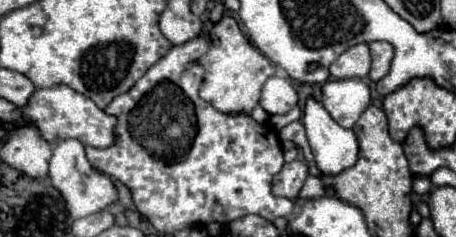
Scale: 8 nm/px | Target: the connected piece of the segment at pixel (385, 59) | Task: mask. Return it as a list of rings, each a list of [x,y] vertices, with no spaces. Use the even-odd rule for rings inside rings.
[[[372,42],[370,44],[370,54],[372,54],[372,68],[370,68],[368,76],[370,76],[370,80],[378,82],[390,70],[394,48],[388,42]]]

